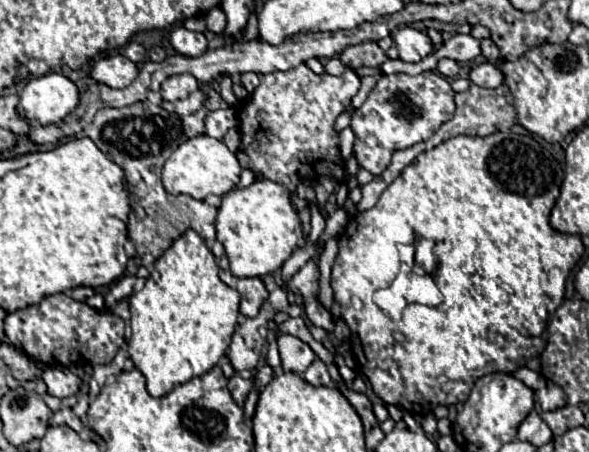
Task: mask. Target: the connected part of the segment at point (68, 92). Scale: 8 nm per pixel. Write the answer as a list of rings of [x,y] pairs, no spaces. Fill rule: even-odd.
[[[46,74],[30,80],[18,102],[18,114],[30,126],[60,122],[78,104],[78,88],[66,76]]]

